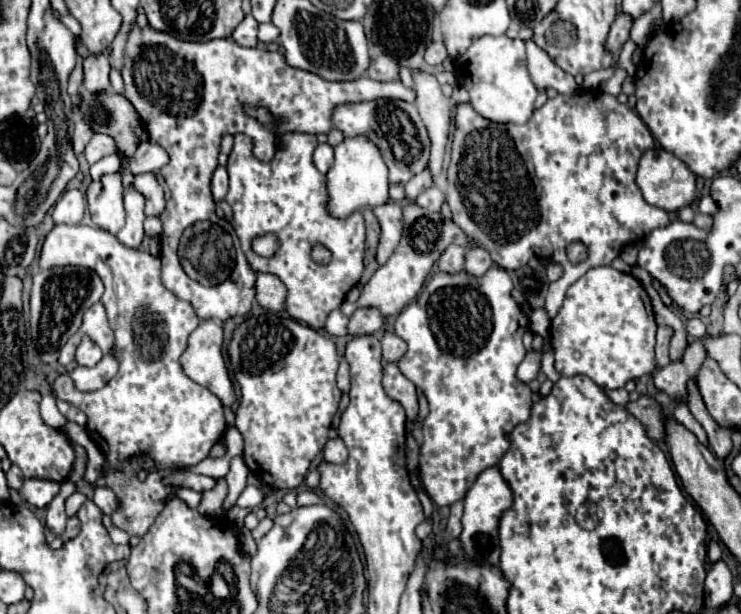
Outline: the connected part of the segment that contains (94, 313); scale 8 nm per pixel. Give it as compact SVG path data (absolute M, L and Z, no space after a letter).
M94 303L94 305L84 313L80 333L88 335L104 353L110 353L112 343L114 343L114 333L112 333L112 329L110 329L110 325L108 325L106 309L102 307L102 303Z

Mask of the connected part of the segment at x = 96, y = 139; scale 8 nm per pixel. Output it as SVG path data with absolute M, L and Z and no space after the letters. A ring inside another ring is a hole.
M94 133L94 137L90 139L90 143L86 145L86 151L84 151L90 165L110 153L116 153L116 143L106 133Z

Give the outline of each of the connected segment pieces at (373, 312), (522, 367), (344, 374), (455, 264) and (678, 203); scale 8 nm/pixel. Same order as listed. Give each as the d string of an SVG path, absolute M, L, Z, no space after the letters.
M366 307L366 309L356 309L356 313L350 317L348 323L348 333L358 337L358 335L372 335L374 331L382 329L384 319L382 313L374 307Z
M528 351L524 361L518 365L518 379L522 383L530 383L532 379L536 379L536 375L540 373L540 365L542 365L542 351Z
M340 357L340 367L338 367L338 389L342 393L350 391L350 379L348 379L348 363L344 357Z
M450 245L442 257L438 259L438 269L444 273L460 273L464 271L464 247Z
M658 147L654 151L646 151L642 155L640 165L638 165L636 183L642 189L644 199L650 205L656 205L664 211L678 211L678 209L692 205L696 201L696 177L694 177L694 173L680 159L676 159L672 153L664 151L662 147Z

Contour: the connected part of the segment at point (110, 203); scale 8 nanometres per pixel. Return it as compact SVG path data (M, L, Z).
M120 173L102 175L100 181L90 183L86 195L88 195L88 209L92 221L100 229L106 229L112 235L116 235L126 219L122 175Z

